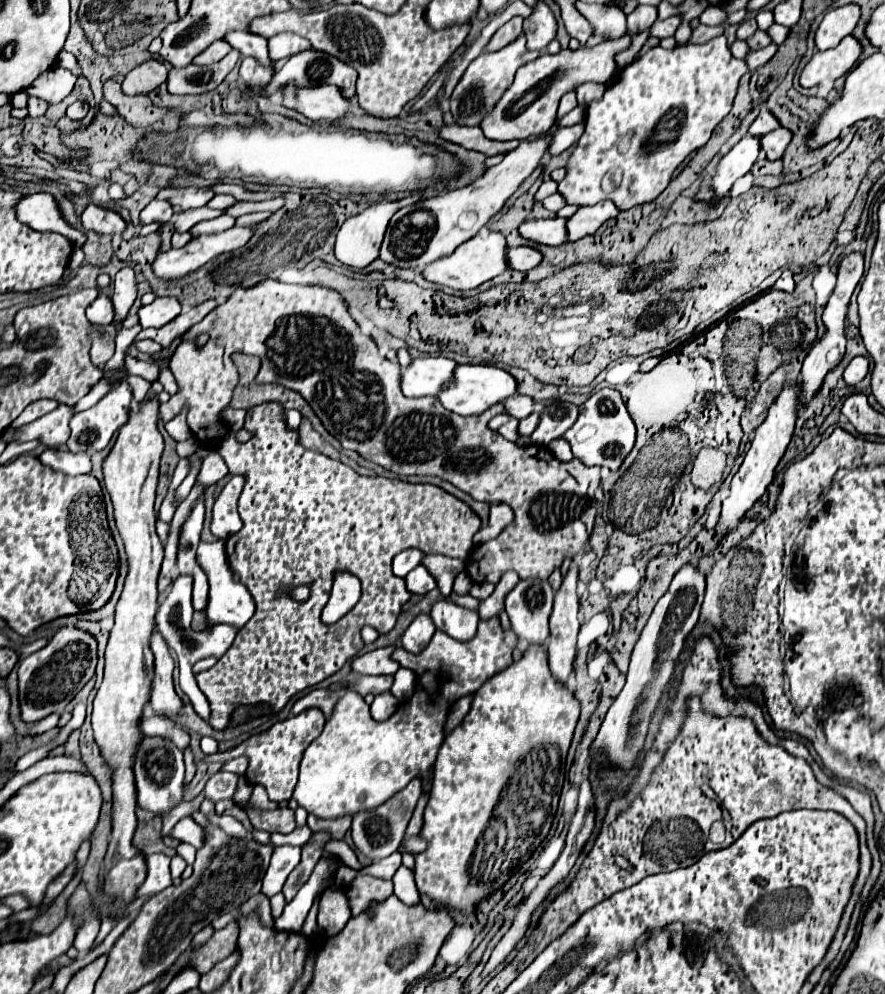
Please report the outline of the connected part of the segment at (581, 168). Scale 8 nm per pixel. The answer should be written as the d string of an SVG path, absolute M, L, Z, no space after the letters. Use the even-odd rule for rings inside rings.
M723 35L701 45L685 45L671 51L659 45L649 49L637 61L619 71L599 101L587 105L585 131L565 165L567 175L557 183L557 193L567 205L583 207L609 199L615 203L615 207L619 207L619 211L627 211L657 199L669 185L673 171L689 153L697 151L709 141L717 123L731 111L737 83L745 71L747 65L729 53L729 45ZM659 129L663 133L657 139L655 131Z

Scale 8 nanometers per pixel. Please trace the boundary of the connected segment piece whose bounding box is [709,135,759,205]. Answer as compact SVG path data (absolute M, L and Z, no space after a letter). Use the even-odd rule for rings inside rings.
M745 135L717 165L717 171L711 179L711 189L713 189L713 205L717 205L723 197L727 197L731 185L749 173L753 163L757 161L759 155L759 137Z

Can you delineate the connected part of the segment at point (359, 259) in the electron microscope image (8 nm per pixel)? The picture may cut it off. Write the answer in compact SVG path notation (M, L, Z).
M415 192L397 201L397 203L377 203L377 205L371 205L371 207L367 207L363 213L359 213L359 215L347 219L345 225L343 225L343 227L339 229L339 233L337 233L335 257L337 257L343 265L347 265L347 267L365 269L369 263L373 263L373 261L379 257L379 247L381 247L381 241L383 241L387 223L389 223L389 219L393 217L393 213L395 213L399 207L414 204L421 199L423 199L422 194Z

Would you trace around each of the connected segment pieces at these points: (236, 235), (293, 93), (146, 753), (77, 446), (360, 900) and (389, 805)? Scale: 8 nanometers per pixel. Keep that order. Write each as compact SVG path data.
M231 227L223 233L213 235L199 235L193 237L185 247L171 249L171 251L159 251L157 261L153 263L153 271L161 279L179 279L187 273L197 271L207 261L221 253L231 253L235 249L241 249L255 233L253 227Z
M289 81L283 93L283 107L301 113L309 121L335 121L349 111L351 99L345 99L341 91L331 85L297 87Z
M143 737L133 759L135 787L137 787L137 805L151 813L165 815L183 799L183 753L175 747L173 741L165 737Z
M127 381L115 385L99 403L95 403L91 409L73 415L69 427L71 427L71 437L67 439L67 447L71 453L79 451L101 451L109 445L113 433L117 433L129 419L129 403L131 403L131 389Z
M357 875L347 887L345 895L349 899L351 917L371 911L377 903L383 903L393 893L393 883L377 879L371 875Z
M413 779L403 791L395 793L383 805L375 807L371 811L359 811L353 817L353 825L351 825L351 837L353 837L355 847L359 847L359 851L363 851L365 855L369 855L373 859L383 859L383 857L389 857L391 853L395 853L399 843L403 841L405 829L409 825L409 819L413 815L419 795L421 795L421 781Z

